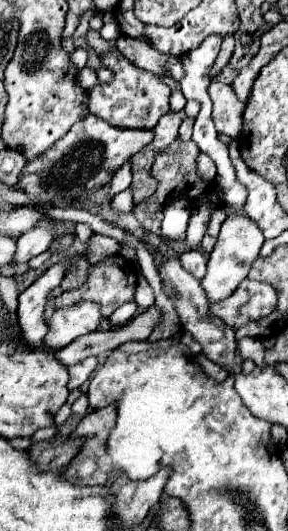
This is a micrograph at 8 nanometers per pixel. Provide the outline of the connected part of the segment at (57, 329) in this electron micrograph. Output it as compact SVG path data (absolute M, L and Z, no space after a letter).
M77 302L67 308L59 308L49 322L49 332L43 340L47 348L63 348L79 336L99 330L103 314L99 314L97 302Z

